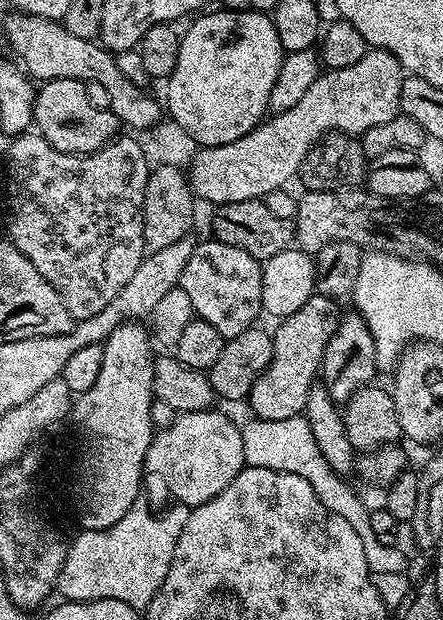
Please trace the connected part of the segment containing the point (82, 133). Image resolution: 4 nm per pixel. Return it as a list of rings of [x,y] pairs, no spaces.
[[[51,79],[36,90],[33,98],[33,125],[51,147],[64,153],[84,155],[108,145],[119,133],[117,117],[108,107],[96,105],[85,94],[86,82],[75,79]]]

